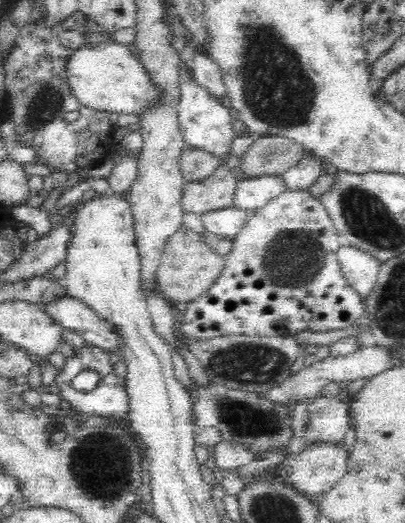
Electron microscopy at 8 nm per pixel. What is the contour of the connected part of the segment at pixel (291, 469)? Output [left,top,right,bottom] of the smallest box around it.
[284,441,350,496]

